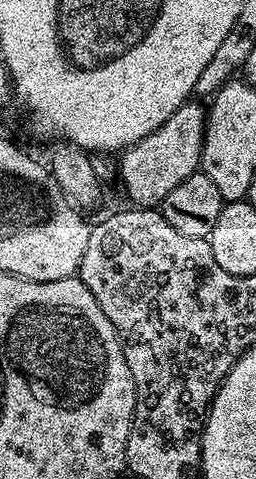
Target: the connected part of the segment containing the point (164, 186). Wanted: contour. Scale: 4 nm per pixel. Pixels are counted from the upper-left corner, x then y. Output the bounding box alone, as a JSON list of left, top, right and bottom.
[120,100,207,208]

